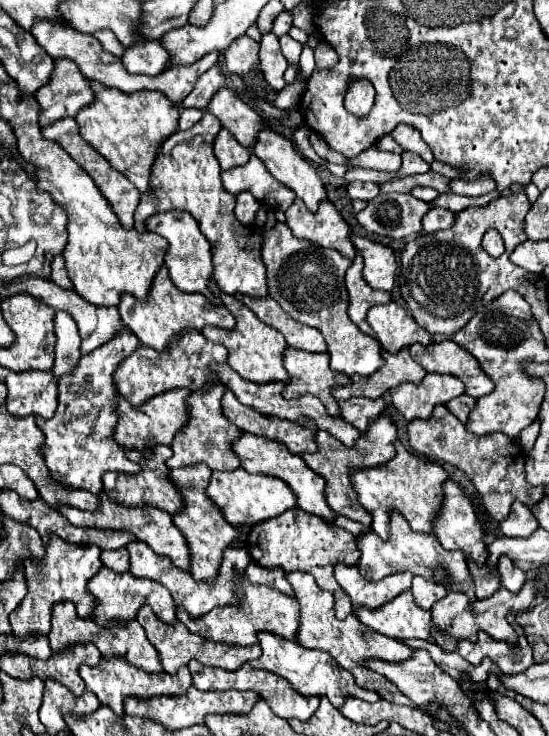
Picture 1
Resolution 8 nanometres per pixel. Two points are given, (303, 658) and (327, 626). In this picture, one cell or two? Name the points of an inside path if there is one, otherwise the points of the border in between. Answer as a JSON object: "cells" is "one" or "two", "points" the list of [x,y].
{"cells":"two","points":[[296,641],[301,647],[328,652],[338,666],[345,668],[355,676],[355,681],[361,686]]}

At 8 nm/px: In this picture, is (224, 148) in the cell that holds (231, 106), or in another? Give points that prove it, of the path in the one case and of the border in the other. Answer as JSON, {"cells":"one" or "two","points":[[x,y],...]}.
{"cells":"two","points":[[221,129],[225,129],[225,131],[231,132],[233,139],[236,139],[237,143],[240,143],[242,146],[251,149]]}

